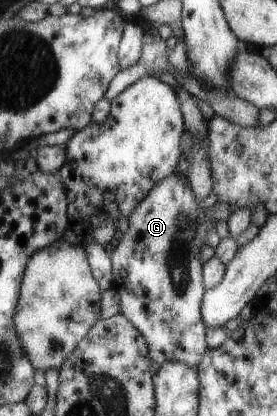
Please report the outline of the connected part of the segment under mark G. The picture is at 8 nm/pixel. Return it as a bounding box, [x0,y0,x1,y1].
[110,171,216,367]

